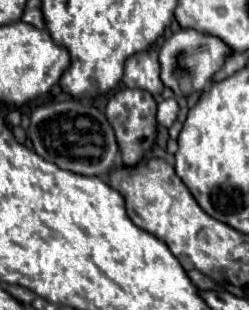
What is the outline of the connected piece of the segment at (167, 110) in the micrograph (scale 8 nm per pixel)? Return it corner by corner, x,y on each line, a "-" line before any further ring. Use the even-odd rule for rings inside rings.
175,98
163,100
163,102
159,104
159,112
157,112
159,124
169,128
169,126
177,120
177,112
179,112
179,106
177,106
177,100
175,100

